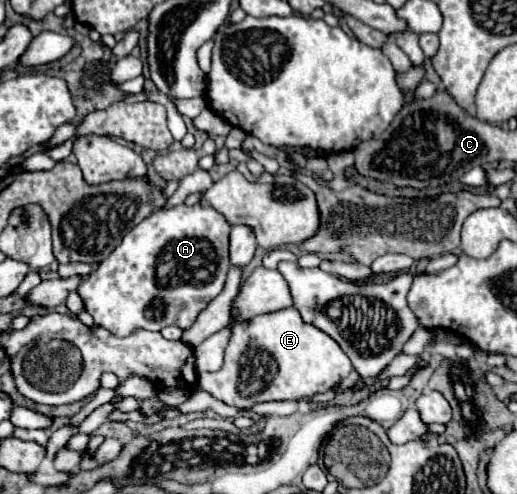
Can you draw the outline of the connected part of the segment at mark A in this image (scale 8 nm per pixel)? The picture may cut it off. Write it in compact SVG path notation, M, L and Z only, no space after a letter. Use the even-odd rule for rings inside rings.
M179 204L173 208L155 210L147 220L137 224L123 242L99 262L99 266L79 286L79 294L87 312L97 326L107 328L115 336L127 336L135 328L163 330L165 326L179 326L187 330L201 310L223 290L229 270L229 232L231 224L215 208L207 204Z

